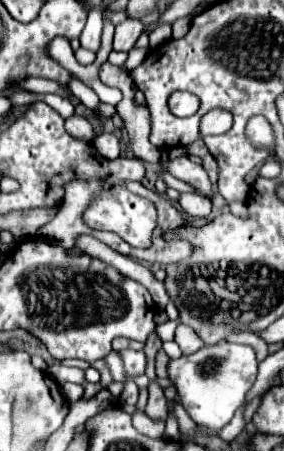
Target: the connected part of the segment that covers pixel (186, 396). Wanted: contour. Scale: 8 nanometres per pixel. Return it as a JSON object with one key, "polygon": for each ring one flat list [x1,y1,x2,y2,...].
{"polygon":[[223,341,219,345,205,345,193,355,171,359,167,375,177,387,181,405,191,419,201,427,217,431,219,423,229,423,235,411,243,405,245,395,257,377,257,359,253,347]]}

